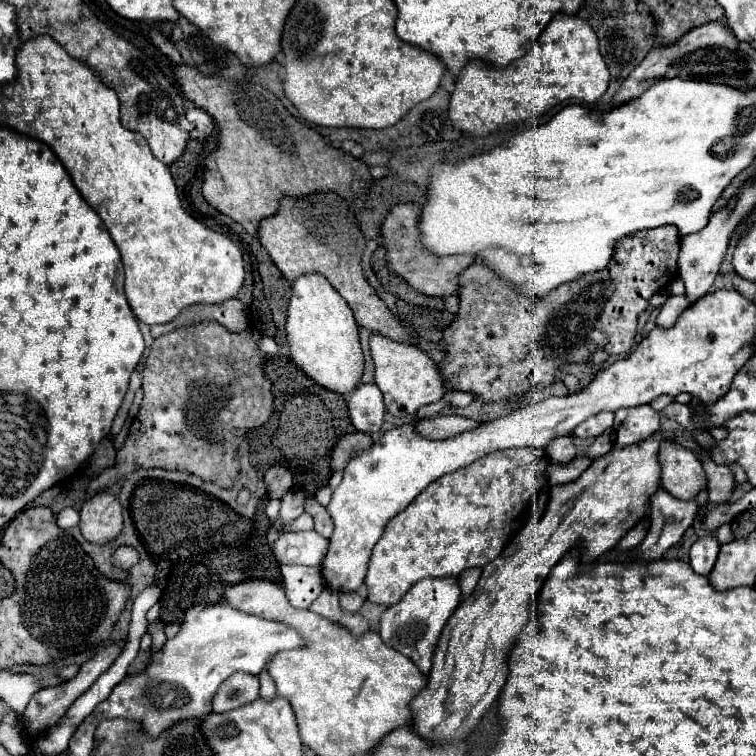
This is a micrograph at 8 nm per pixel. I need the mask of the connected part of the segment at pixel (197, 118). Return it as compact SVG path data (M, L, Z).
M189 106L187 108L189 112L189 120L195 122L195 130L191 132L191 139L197 141L203 141L211 132L213 132L213 120L207 112L197 108L197 106Z

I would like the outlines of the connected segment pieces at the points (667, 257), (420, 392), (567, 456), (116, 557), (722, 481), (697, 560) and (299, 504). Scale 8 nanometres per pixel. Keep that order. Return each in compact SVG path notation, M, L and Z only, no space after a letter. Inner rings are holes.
M659 226L635 232L633 236L627 236L621 244L617 244L613 264L609 264L605 272L561 284L561 288L555 288L541 300L521 300L521 296L511 292L511 288L505 288L505 284L501 284L501 280L497 280L497 276L493 276L493 272L489 272L485 264L471 264L459 274L459 312L451 326L443 332L441 340L441 344L445 346L445 360L439 364L439 368L447 386L461 392L471 392L485 404L505 402L517 394L545 390L555 382L557 374L567 368L567 364L589 364L597 348L605 350L609 356L627 354L635 344L639 314L645 312L649 308L649 300L655 294L663 292L677 276L679 238L681 236L675 226Z
M373 334L369 340L369 350L375 364L375 384L383 392L383 400L389 414L415 414L417 408L437 402L445 394L445 384L441 380L437 364L421 348Z
M571 436L553 440L553 444L549 444L549 448L545 448L545 452L551 462L569 462L575 458L575 446L571 442Z
M119 546L119 548L113 552L111 562L113 562L115 568L129 570L129 568L133 568L133 566L139 562L139 552L137 552L133 546Z
M705 450L699 452L701 460L703 460L703 468L709 476L709 500L711 502L717 502L717 504L723 504L729 500L733 488L735 488L735 480L733 480L733 474L727 470L727 466L719 466L715 462L709 460L709 454Z
M705 536L693 542L691 546L691 566L697 574L707 576L719 554L719 540L715 536Z
M293 490L293 492L285 494L281 502L283 502L283 506L281 506L281 512L279 512L279 518L277 518L279 526L287 526L289 522L297 520L299 514L303 514L303 502L305 502L303 492Z

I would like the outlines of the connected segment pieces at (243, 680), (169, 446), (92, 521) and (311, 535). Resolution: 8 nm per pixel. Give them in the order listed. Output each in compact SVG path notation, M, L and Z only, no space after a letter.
M247 672L229 676L213 696L213 712L229 712L259 698L259 678Z
M203 320L191 326L177 328L155 338L143 370L143 402L135 416L123 448L117 452L115 463L90 481L91 492L99 492L119 481L135 468L161 466L171 470L187 470L203 480L213 480L223 488L233 486L237 476L237 446L243 442L249 428L267 424L273 412L271 382L263 376L261 364L265 354L257 350L259 332L245 330L233 334L215 320Z
M99 492L81 506L81 534L93 544L105 544L123 528L121 504L113 494Z
M279 528L277 540L273 542L273 556L279 564L301 564L319 566L325 552L327 540L317 532L289 532Z

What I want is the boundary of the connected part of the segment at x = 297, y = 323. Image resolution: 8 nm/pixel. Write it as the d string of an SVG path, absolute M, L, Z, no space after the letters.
M305 274L293 282L287 304L287 344L293 362L303 368L317 384L333 392L351 392L363 374L363 352L357 322L347 302L321 274Z

